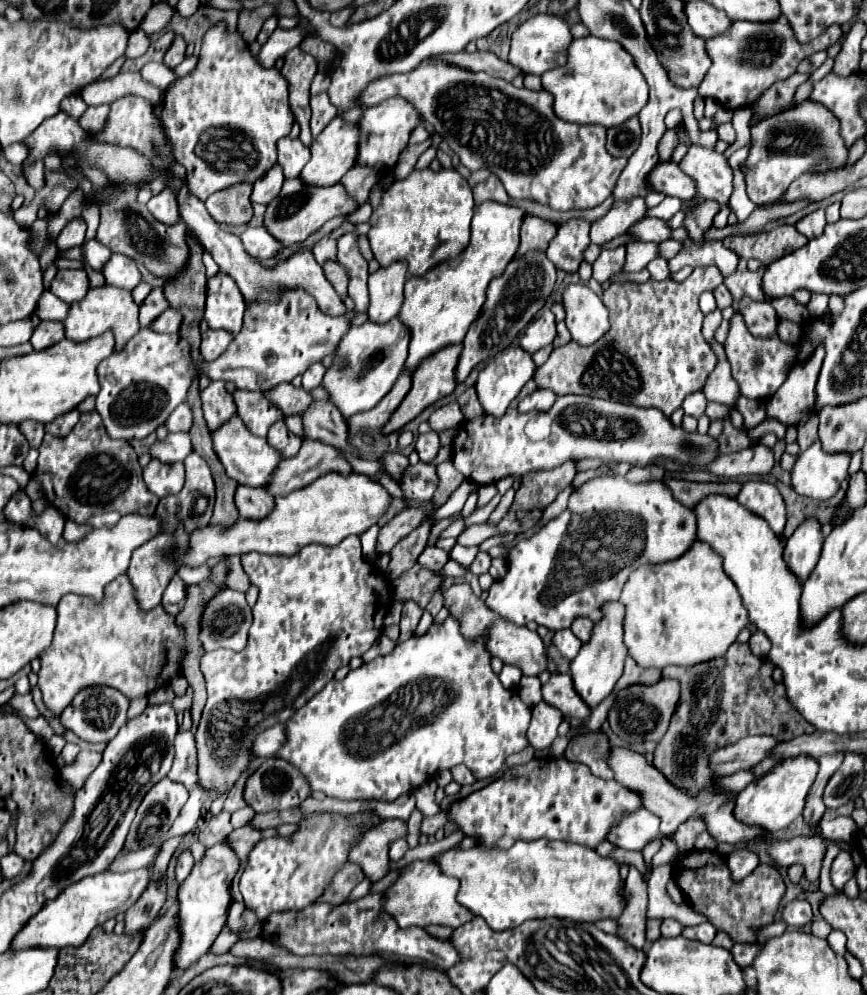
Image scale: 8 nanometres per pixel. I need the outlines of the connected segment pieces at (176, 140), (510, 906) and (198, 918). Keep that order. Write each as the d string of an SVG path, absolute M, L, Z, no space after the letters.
M223 23L211 27L203 37L197 69L173 83L163 99L163 127L175 145L175 161L187 171L187 191L205 201L209 195L237 183L255 183L277 163L277 141L291 133L295 123L289 109L287 81L277 69L263 69L251 55L239 33L229 33Z
M537 839L537 841L515 841L513 847L509 849L501 849L501 847L485 847L485 845L475 845L471 849L461 849L461 847L451 847L447 851L441 851L439 855L433 857L433 861L439 865L441 873L443 875L449 875L449 877L457 877L461 881L461 889L459 889L459 895L457 895L457 901L467 907L473 915L477 913L483 913L479 917L483 917L487 921L487 925L491 925L491 929L495 931L503 931L503 929L511 929L511 927L517 927L521 925L523 921L527 919L543 919L543 917L567 917L571 921L599 921L599 919L617 919L625 905L627 905L627 899L625 899L625 893L621 891L621 879L619 879L619 867L613 859L607 859L607 857L599 857L593 849L585 847L585 845L575 845L575 843L559 843L559 841L547 841L547 839Z
M227 843L209 847L199 863L195 863L191 875L179 887L179 925L183 925L183 945L179 947L179 969L187 969L201 955L205 955L211 943L225 927L231 907L231 883L239 869L239 857Z

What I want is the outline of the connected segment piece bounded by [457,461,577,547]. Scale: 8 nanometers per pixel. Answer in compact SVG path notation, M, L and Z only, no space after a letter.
M567 461L565 465L561 465L561 467L557 467L557 469L551 469L551 471L529 471L527 475L523 475L521 487L517 489L515 499L513 499L507 515L505 515L497 525L485 521L485 523L467 527L465 533L457 539L457 543L459 543L459 545L465 545L465 547L473 547L473 545L483 543L483 541L489 539L489 537L495 537L495 535L505 535L505 533L523 535L525 531L533 529L533 527L541 521L545 507L549 507L549 505L555 501L555 497L559 495L559 491L563 491L567 485L571 485L571 481L575 479L575 475L577 475L575 461Z

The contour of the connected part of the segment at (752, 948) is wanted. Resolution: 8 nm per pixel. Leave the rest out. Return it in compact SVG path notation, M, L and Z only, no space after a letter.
M735 943L735 945L731 947L731 955L733 955L735 963L737 963L741 969L745 969L745 967L749 967L751 961L757 957L759 949L761 949L759 943L755 943L755 945L739 945L739 943Z

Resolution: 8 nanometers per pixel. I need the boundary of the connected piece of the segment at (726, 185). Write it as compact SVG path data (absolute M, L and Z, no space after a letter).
M691 145L679 167L697 181L701 199L713 199L721 207L727 207L733 193L733 169L725 155L715 149Z

